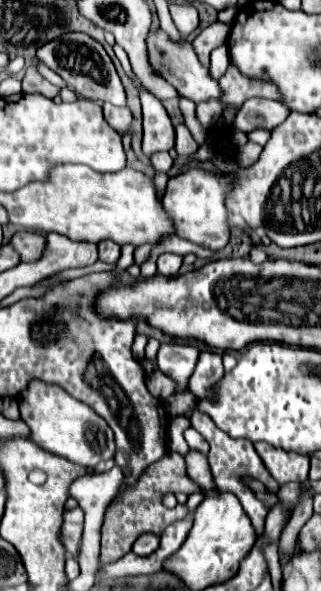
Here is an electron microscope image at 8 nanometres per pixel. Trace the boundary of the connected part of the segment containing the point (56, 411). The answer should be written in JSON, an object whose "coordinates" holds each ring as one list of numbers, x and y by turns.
{"coordinates":[[34,379,18,395,18,403,22,421,30,427,30,439,42,449,52,451,82,467,96,467,100,461,108,461,114,457,114,433,108,423,86,403,68,395,62,387,40,383]]}

